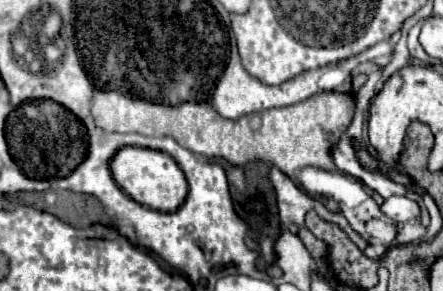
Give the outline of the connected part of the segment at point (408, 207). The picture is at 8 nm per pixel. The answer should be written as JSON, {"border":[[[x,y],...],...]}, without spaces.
{"border":[[[392,196],[392,198],[384,200],[380,210],[388,218],[392,218],[394,222],[412,222],[412,220],[420,218],[420,206],[418,206],[418,202],[406,198],[406,196]]]}

